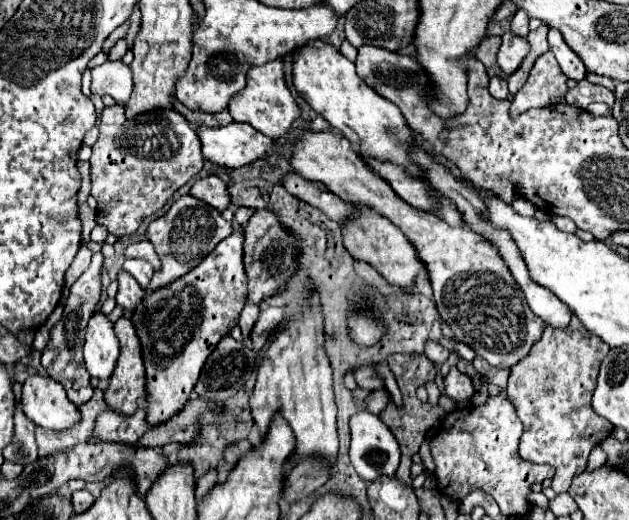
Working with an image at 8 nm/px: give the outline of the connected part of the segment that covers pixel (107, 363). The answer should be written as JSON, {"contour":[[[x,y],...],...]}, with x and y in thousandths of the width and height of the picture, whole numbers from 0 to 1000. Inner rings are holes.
{"contour":[[[153,600],[140,619],[140,638],[134,658],[134,696],[140,719],[156,727],[159,735],[169,735],[184,708],[188,677],[191,665],[178,619],[162,600]]]}

